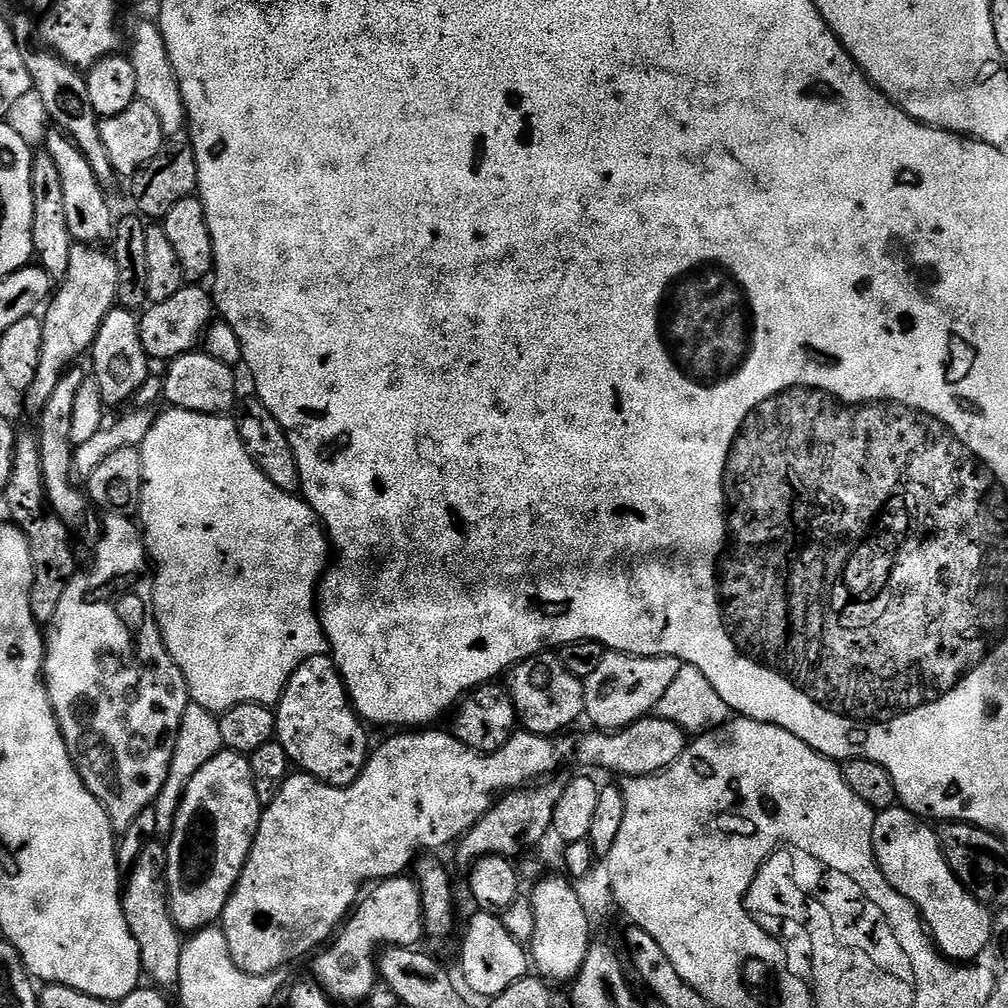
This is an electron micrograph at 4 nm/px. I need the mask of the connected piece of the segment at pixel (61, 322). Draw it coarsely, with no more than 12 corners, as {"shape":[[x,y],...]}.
{"shape":[[73,243],[42,312],[38,375],[22,396],[43,411],[91,353],[117,307],[111,251]]}

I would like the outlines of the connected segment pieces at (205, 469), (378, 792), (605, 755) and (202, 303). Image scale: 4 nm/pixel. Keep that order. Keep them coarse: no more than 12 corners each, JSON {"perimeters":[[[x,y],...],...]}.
{"perimeters":[[[231,415],[139,447],[150,607],[191,703],[325,655],[329,537]],[[404,730],[331,788],[289,775],[222,917],[270,976],[363,884],[551,777],[557,741],[481,754]],[[649,714],[592,730],[576,760],[620,778],[678,762],[689,733]],[[185,286],[139,313],[142,346],[171,362],[201,347],[212,293]]]}

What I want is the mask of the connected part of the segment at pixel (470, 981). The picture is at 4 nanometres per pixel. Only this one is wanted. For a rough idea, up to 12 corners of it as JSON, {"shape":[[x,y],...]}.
{"shape":[[479,910],[460,944],[463,987],[501,996],[529,975],[525,945]]}

